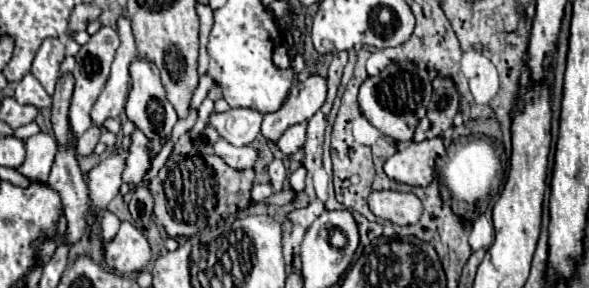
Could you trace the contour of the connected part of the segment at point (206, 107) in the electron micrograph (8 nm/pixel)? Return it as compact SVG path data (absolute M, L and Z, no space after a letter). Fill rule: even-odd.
M206 98L206 100L200 104L200 108L198 108L198 122L196 122L196 126L192 128L194 134L200 134L200 132L204 130L204 126L206 126L208 120L210 120L212 110L214 110L214 102L212 102L210 98Z

